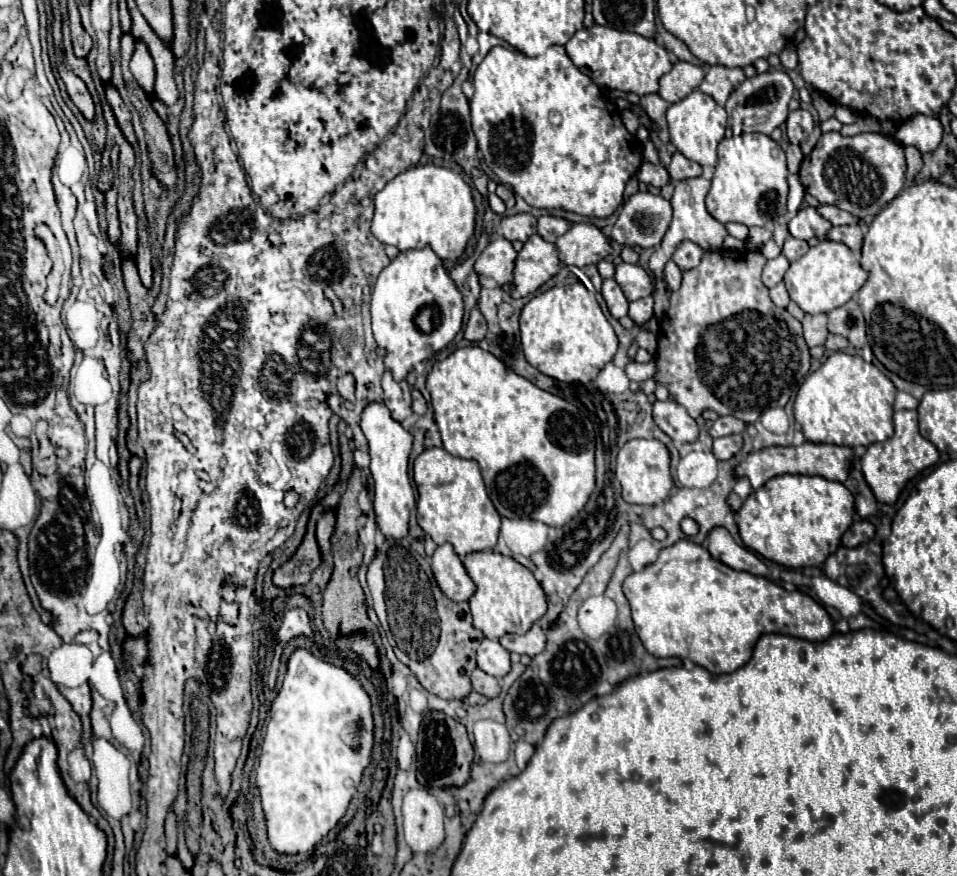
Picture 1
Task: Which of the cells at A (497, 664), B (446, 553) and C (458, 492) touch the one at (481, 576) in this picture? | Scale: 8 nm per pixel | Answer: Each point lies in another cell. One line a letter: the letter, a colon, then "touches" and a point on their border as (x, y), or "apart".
A: touches (491, 638)
B: touches (470, 577)
C: touches (477, 551)

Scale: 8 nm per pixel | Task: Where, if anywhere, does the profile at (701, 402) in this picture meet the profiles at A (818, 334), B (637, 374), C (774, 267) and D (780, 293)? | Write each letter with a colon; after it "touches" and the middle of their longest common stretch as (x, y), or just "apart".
A: touches (803, 335)
B: touches (655, 367)
C: touches (761, 277)
D: touches (771, 300)

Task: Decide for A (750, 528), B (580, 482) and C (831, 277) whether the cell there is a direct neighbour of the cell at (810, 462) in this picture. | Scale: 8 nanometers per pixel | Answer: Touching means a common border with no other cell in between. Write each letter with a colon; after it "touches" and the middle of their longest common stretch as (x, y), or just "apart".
A: touches (798, 474)
B: apart
C: apart

